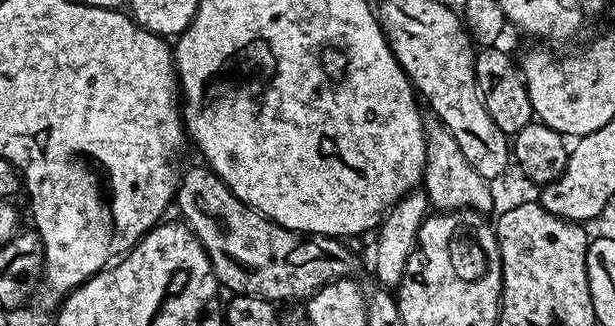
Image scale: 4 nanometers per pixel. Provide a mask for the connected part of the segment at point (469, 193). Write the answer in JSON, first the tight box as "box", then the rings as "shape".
{"box":[424,113,493,213],"shape":[[[433,113],[427,114],[424,122],[426,125],[426,169],[424,172],[424,187],[429,194],[431,204],[438,205],[438,203],[446,203],[442,205],[449,205],[454,209],[473,209],[479,213],[493,212],[492,193],[488,189],[487,180],[482,179],[480,173],[478,173],[476,169],[469,163],[468,159],[464,157],[464,153],[460,151],[460,145],[456,145],[456,137],[452,137],[450,130],[447,129],[447,127],[445,127],[445,125],[438,120],[438,116]]]}

